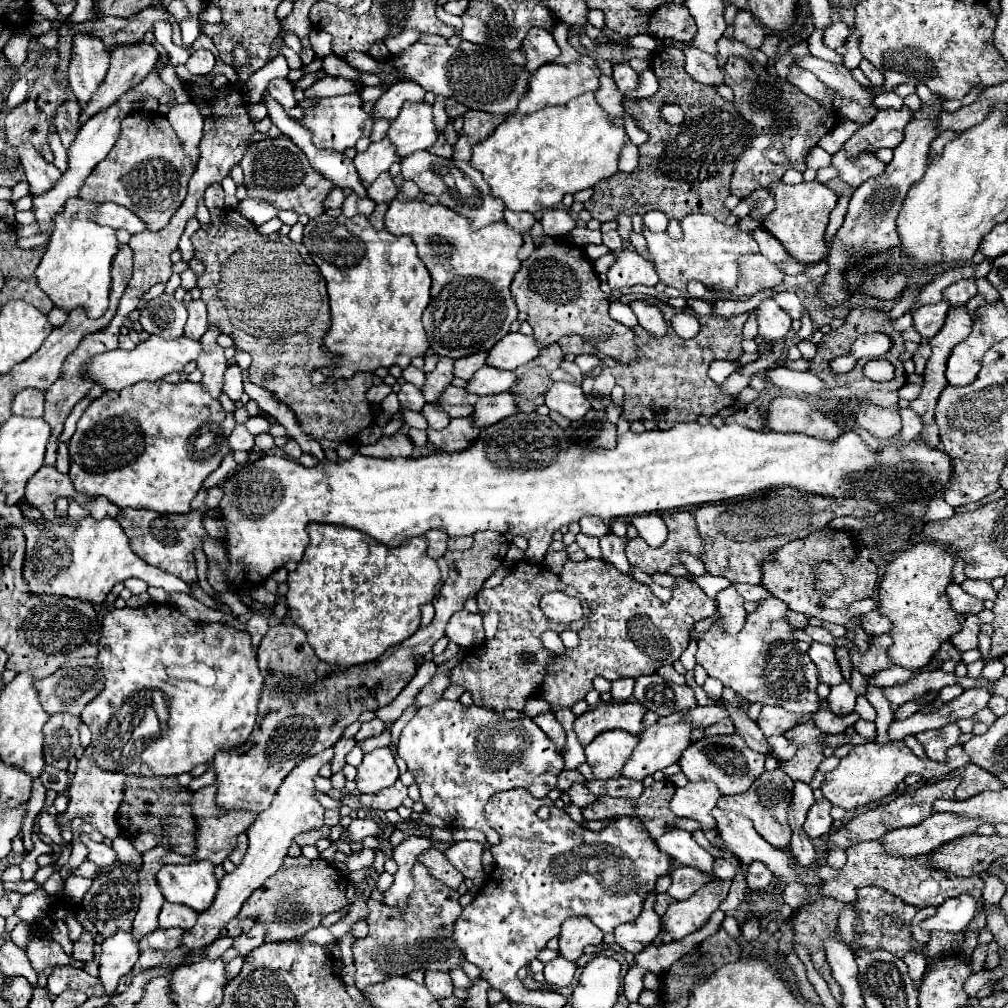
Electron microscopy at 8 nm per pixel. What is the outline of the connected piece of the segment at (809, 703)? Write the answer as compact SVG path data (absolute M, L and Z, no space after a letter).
M771 596L761 602L757 612L747 616L745 626L735 636L727 636L715 622L697 642L695 660L709 676L719 678L723 686L735 690L749 704L759 702L761 706L781 706L793 714L813 714L821 706L821 698L817 696L817 666L807 656L809 644L793 640L793 628L787 624L785 614L787 604Z

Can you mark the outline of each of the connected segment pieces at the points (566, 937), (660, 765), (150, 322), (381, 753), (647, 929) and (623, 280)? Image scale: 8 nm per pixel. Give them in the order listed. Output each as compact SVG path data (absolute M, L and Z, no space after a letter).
M573 916L567 918L561 926L559 952L567 960L575 962L583 954L585 946L601 942L603 942L603 932L587 916Z
M687 722L649 726L643 734L639 734L639 744L623 766L623 778L643 782L643 778L653 772L675 764L689 746L691 730L693 728L687 726Z
M161 294L141 310L139 322L147 334L177 338L183 334L187 322L187 310L173 296Z
M375 748L363 756L361 766L357 768L357 788L359 792L379 792L381 788L391 786L399 778L399 768L395 756L389 748Z
M655 891L649 892L643 904L645 914L641 912L633 922L625 922L625 924L617 926L615 932L613 932L615 942L631 954L639 954L643 950L641 942L647 942L645 946L649 946L655 940L655 936L661 932L659 916L655 914L653 909L655 897Z
M625 250L617 254L617 262L609 270L609 286L619 290L623 286L655 286L659 282L655 266L641 258L635 250Z

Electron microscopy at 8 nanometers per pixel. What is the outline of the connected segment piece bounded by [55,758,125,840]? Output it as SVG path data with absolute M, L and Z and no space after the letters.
M91 760L91 768L77 768L77 772L71 778L71 786L67 790L69 794L69 806L65 812L57 814L55 822L57 826L63 826L67 822L71 822L73 818L83 818L83 822L95 826L103 836L107 838L115 838L119 828L115 824L115 812L119 808L119 802L123 800L123 774L111 774L105 770L97 770L95 760Z

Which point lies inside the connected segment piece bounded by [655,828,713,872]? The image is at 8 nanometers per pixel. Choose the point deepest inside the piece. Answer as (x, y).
(677, 844)

